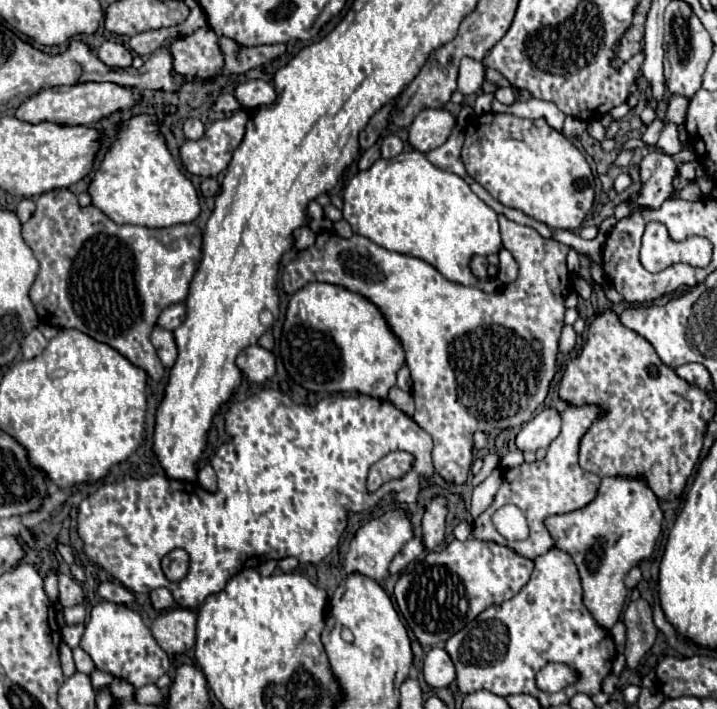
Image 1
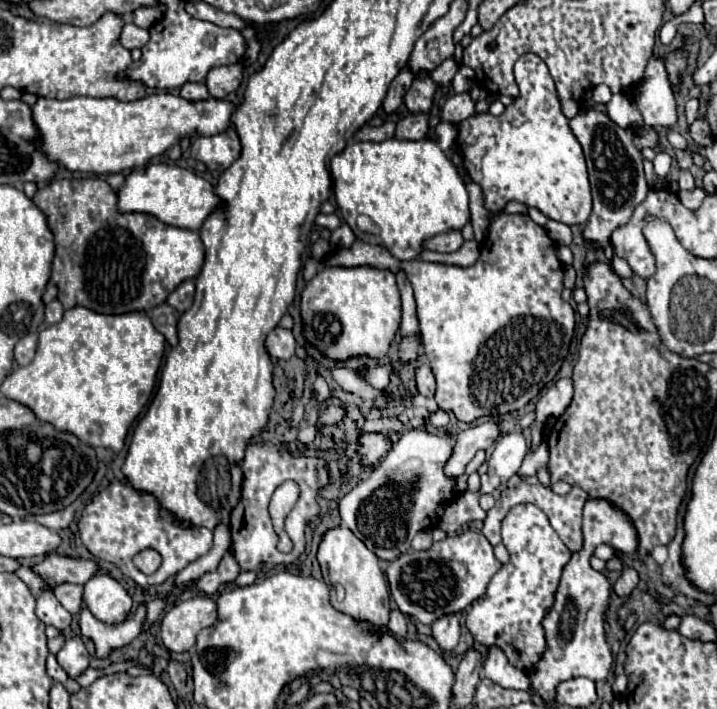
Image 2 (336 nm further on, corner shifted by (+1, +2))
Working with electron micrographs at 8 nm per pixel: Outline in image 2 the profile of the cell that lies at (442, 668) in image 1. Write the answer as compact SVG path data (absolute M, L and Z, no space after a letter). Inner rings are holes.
M446 615L432 623L432 637L444 651L452 651L460 639L460 621L458 615Z

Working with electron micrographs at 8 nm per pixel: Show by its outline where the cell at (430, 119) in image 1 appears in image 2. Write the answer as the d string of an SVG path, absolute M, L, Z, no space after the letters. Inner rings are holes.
M468 93L462 95L454 95L450 97L444 107L442 107L442 123L460 123L464 119L468 119L470 115L474 115L474 101L470 99Z

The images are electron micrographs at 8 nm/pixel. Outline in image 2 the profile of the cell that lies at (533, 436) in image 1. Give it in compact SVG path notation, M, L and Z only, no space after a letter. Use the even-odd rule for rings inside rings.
M520 431L502 435L496 441L496 449L488 461L488 473L482 475L480 493L492 493L498 485L506 483L512 475L516 475L526 453L528 445Z

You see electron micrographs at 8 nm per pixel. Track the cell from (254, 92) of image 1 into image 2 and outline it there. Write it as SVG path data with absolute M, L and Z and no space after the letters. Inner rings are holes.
M226 65L226 67L216 67L208 73L206 77L206 87L214 99L226 99L228 93L236 91L242 79L242 65Z

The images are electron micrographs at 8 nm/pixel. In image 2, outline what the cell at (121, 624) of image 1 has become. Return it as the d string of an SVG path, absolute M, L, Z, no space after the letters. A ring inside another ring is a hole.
M106 573L94 575L84 585L84 603L98 621L108 625L126 621L132 611L132 599L126 589Z

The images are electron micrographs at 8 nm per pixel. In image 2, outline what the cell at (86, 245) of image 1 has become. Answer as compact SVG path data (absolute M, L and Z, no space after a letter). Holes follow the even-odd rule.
M104 179L50 181L38 189L32 201L46 215L48 227L54 233L56 257L50 283L58 287L58 301L64 309L80 305L102 315L148 311L162 305L182 281L198 277L202 269L204 245L196 231L166 225L146 213L118 213L116 191L112 191Z

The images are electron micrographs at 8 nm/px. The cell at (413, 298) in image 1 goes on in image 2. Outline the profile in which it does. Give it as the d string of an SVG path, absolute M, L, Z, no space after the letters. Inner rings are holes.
M498 213L496 217L492 217L492 225L490 225L490 235L488 239L482 243L482 253L480 253L480 259L472 265L472 267L456 267L456 265L442 265L442 263L428 263L428 261L422 261L422 259L412 259L412 261L398 261L396 257L390 255L390 251L380 243L380 245L368 245L364 241L354 241L350 247L344 247L344 249L336 249L330 253L326 265L332 265L332 267L374 267L374 269L386 269L386 271L404 271L408 281L412 283L412 289L414 289L414 299L416 299L416 315L418 315L418 321L420 321L420 335L422 335L422 347L424 347L424 359L430 363L430 369L436 377L436 403L442 411L448 411L448 413L454 413L454 417L462 423L472 423L474 419L480 419L480 417L500 417L500 415L506 415L506 413L512 413L512 411L518 411L522 407L526 407L542 389L546 383L550 383L556 373L560 371L560 365L564 361L564 357L568 355L568 345L572 341L572 335L574 335L574 309L562 301L560 293L564 289L562 285L562 279L564 279L564 273L562 273L562 263L558 261L556 257L556 243L548 237L548 233L538 227L530 217L524 217L524 215L504 215L504 213Z

